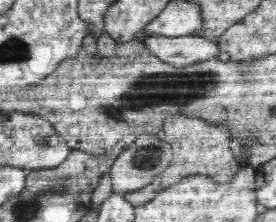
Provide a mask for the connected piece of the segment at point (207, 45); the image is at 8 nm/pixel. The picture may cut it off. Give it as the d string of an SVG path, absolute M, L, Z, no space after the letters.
M148 36L142 40L154 56L175 67L185 67L221 53L218 43L200 36Z

